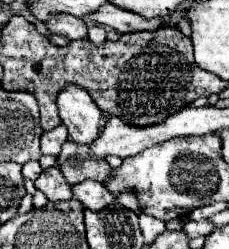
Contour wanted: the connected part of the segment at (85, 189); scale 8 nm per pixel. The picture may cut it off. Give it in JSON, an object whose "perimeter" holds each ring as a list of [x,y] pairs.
{"perimeter":[[[86,180],[72,186],[72,194],[74,194],[74,200],[82,202],[88,210],[94,210],[94,212],[100,212],[100,208],[106,208],[114,202],[114,196],[106,190],[106,186],[94,180]]]}

